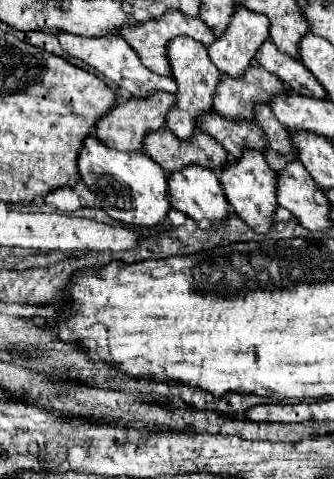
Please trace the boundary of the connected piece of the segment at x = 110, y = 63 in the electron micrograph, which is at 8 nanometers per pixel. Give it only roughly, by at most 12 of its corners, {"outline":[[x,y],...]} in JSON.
{"outline":[[58,34],[64,52],[130,92],[176,94],[122,36]]}

